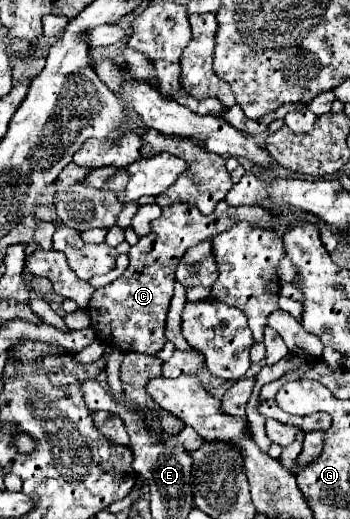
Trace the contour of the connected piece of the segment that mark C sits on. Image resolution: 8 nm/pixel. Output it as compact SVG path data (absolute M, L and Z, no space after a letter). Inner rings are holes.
M220 201L210 215L202 215L196 207L184 203L174 203L172 207L162 211L162 217L150 223L150 235L142 235L138 243L130 247L130 265L122 273L122 277L94 291L88 303L88 315L96 337L102 339L106 345L120 347L124 353L136 351L144 355L156 355L166 343L162 327L166 323L166 311L174 293L174 273L178 261L188 247L198 245L204 239L214 239L214 235L234 227L240 221L246 221L252 227L274 229L282 221L282 215L276 215L260 205L232 207L224 201Z

